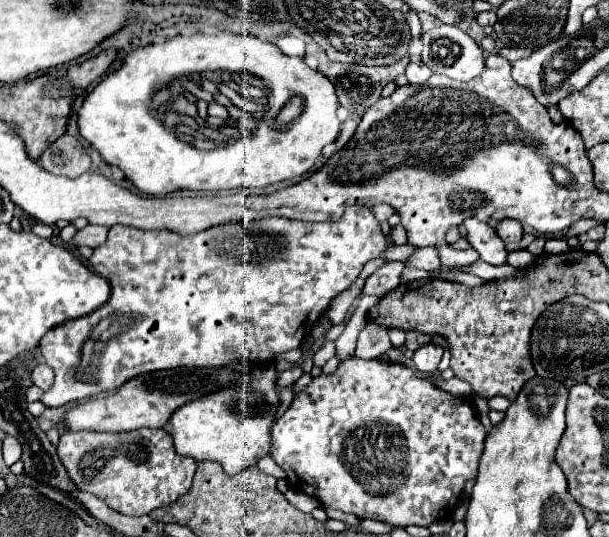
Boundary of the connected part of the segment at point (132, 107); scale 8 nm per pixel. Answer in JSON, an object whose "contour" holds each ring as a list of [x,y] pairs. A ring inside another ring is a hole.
{"contour":[[[219,32],[219,34],[193,34],[193,36],[175,36],[175,38],[171,38],[171,40],[165,40],[163,44],[149,44],[149,46],[143,46],[143,48],[137,48],[137,50],[133,50],[133,52],[129,52],[125,58],[123,58],[123,64],[121,64],[121,68],[117,68],[115,72],[111,72],[111,74],[107,74],[103,80],[101,80],[101,84],[97,84],[89,94],[87,94],[87,98],[85,98],[85,102],[81,104],[81,108],[79,108],[79,112],[77,112],[77,128],[79,128],[79,134],[111,164],[111,166],[117,166],[117,168],[121,168],[123,170],[123,174],[125,174],[125,178],[127,180],[131,180],[135,186],[137,186],[137,190],[139,192],[143,192],[143,194],[149,194],[149,196],[165,196],[165,194],[169,194],[169,192],[175,192],[175,190],[233,190],[233,188],[265,188],[265,186],[269,186],[269,184],[275,184],[275,182],[281,182],[281,180],[293,180],[293,178],[299,178],[299,176],[303,176],[305,172],[309,172],[311,170],[311,166],[315,164],[315,160],[317,160],[317,156],[321,154],[321,150],[323,150],[323,146],[327,146],[327,144],[331,144],[335,138],[337,138],[337,134],[339,134],[339,118],[337,118],[337,108],[339,108],[339,102],[337,102],[337,96],[335,96],[335,86],[333,86],[333,82],[329,82],[321,72],[317,72],[317,70],[311,70],[301,58],[291,58],[291,56],[285,56],[275,44],[271,44],[271,42],[263,42],[263,40],[259,40],[259,38],[255,38],[255,36],[237,36],[237,34],[233,34],[233,32]],[[215,70],[221,70],[221,72],[239,72],[243,78],[245,78],[245,82],[247,82],[247,86],[251,86],[251,88],[255,88],[255,90],[259,90],[259,98],[261,98],[261,102],[263,100],[269,100],[269,86],[275,86],[275,94],[289,94],[289,96],[299,96],[299,98],[303,98],[303,114],[299,116],[299,118],[295,118],[289,126],[287,126],[287,130],[273,130],[273,126],[257,126],[257,130],[255,132],[251,132],[251,134],[247,134],[247,136],[241,136],[241,138],[231,138],[231,136],[227,136],[227,130],[225,132],[221,132],[221,130],[209,130],[209,132],[195,132],[193,134],[193,138],[191,140],[179,140],[177,136],[175,136],[175,132],[171,132],[171,130],[167,130],[157,118],[155,118],[155,114],[153,114],[153,110],[149,108],[149,104],[151,104],[151,100],[153,100],[153,94],[157,92],[157,90],[161,90],[165,84],[169,84],[173,78],[177,78],[177,76],[189,76],[189,74],[201,74],[201,72],[215,72]],[[195,138],[199,138],[199,140],[217,140],[219,144],[221,142],[229,142],[229,140],[233,140],[233,142],[229,142],[227,146],[217,146],[217,148],[207,148],[207,150],[197,150],[197,146],[191,146],[189,142],[193,142]]]}

